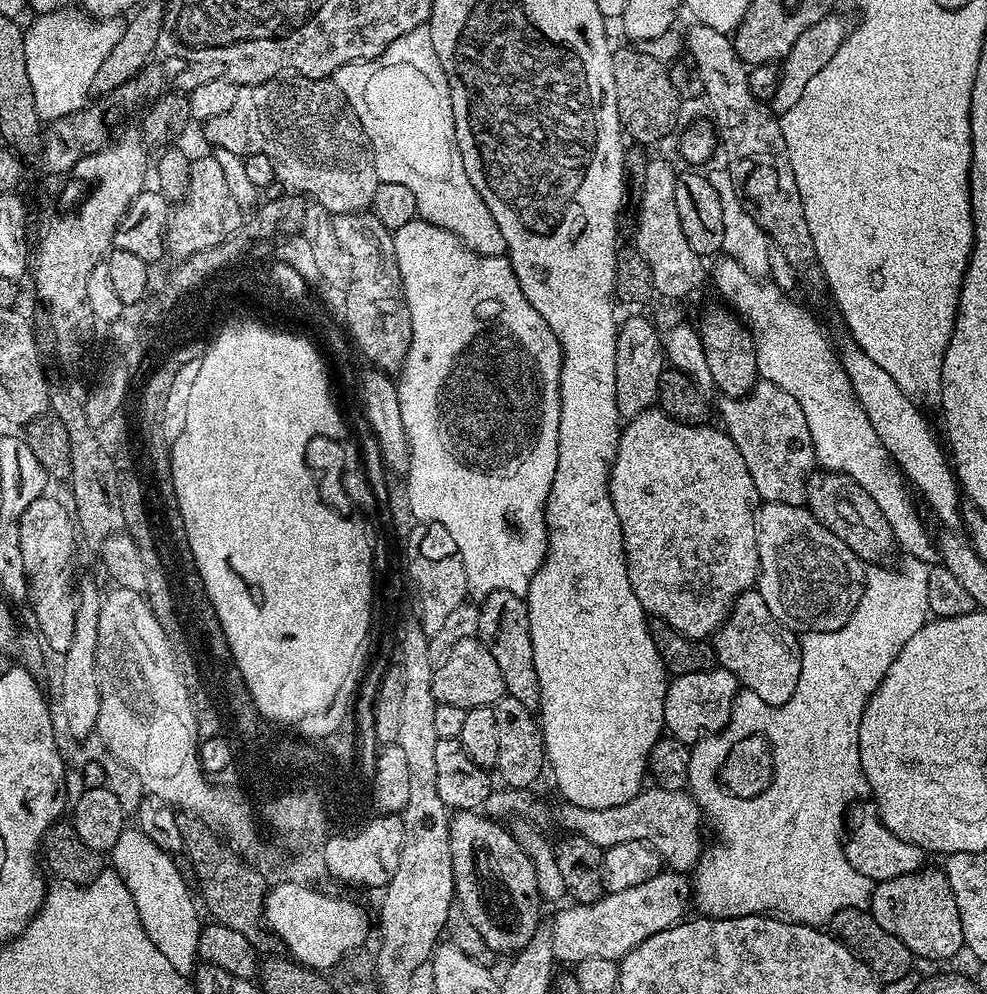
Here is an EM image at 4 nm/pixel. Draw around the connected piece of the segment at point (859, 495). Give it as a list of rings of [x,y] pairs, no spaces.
[[[827,470],[813,471],[808,478],[806,507],[818,523],[830,530],[830,534],[842,538],[861,562],[887,561],[884,559],[894,549],[896,539],[890,530],[890,522],[886,522],[886,514],[878,510],[878,502],[874,502],[874,498],[870,498],[870,494],[849,476]]]

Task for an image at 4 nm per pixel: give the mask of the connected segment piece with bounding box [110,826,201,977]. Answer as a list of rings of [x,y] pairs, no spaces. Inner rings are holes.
[[[130,826],[125,835],[114,842],[110,853],[111,871],[117,872],[134,898],[134,906],[138,910],[138,918],[154,946],[162,950],[162,955],[170,961],[170,966],[183,976],[191,977],[198,964],[198,938],[201,926],[195,922],[190,903],[188,888],[184,876],[174,866],[169,853],[161,851],[146,838],[139,827]]]

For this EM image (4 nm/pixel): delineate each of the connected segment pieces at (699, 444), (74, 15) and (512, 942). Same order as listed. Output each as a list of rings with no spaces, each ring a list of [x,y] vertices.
[[[653,406],[647,412],[631,417],[623,425],[620,441],[616,447],[616,456],[608,473],[608,489],[614,502],[614,510],[618,514],[618,522],[622,526],[624,539],[624,561],[628,564],[630,586],[642,602],[645,613],[652,620],[666,622],[674,630],[678,630],[691,640],[708,640],[724,623],[732,603],[743,592],[749,591],[757,583],[760,575],[758,562],[758,542],[756,541],[756,509],[758,497],[754,478],[750,478],[750,470],[746,470],[746,462],[742,462],[742,454],[738,454],[738,446],[728,437],[727,432],[719,427],[707,428],[704,422],[681,422],[673,420],[667,412]]]
[[[72,11],[45,12],[37,15],[36,21],[26,28],[26,74],[30,74],[34,106],[44,122],[85,111],[87,104],[84,103],[90,99],[94,74],[117,45],[125,28],[125,21],[120,18],[93,18],[83,11]]]
[[[460,810],[449,819],[450,826],[450,854],[452,855],[452,869],[454,870],[455,899],[458,907],[464,911],[466,918],[482,934],[486,946],[494,954],[508,952],[515,954],[526,947],[536,937],[540,924],[540,907],[542,901],[538,890],[538,878],[532,859],[524,853],[515,835],[502,828],[495,819],[481,814],[476,810]]]

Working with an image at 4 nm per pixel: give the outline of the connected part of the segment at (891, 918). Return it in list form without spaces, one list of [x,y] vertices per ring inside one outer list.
[[[925,866],[919,872],[879,881],[872,889],[870,911],[874,922],[882,930],[890,930],[902,946],[912,951],[913,957],[948,960],[964,948],[958,902],[954,902],[954,890],[950,890],[950,882],[939,867]]]

